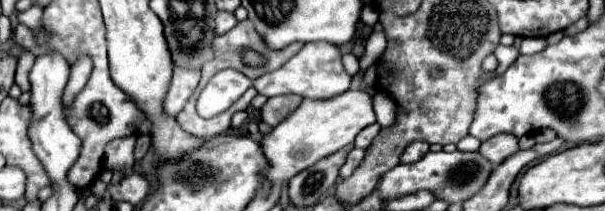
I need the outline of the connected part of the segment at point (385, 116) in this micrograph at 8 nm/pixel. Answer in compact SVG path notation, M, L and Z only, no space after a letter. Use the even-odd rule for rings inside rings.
M377 92L375 96L373 96L373 108L375 108L375 116L377 116L377 122L381 124L381 126L391 126L395 120L395 110L397 110L397 106L395 106L395 102L393 100L389 100L389 96L385 94L385 92Z

